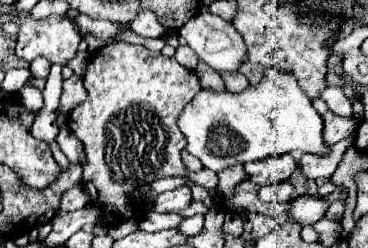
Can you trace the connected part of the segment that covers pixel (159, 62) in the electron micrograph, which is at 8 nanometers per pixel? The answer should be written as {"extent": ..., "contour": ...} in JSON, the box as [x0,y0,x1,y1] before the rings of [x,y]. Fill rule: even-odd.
{"extent":[68,42,200,224],"contour":[[[124,42],[108,44],[96,54],[92,54],[82,82],[88,92],[88,98],[68,114],[68,128],[76,132],[76,136],[84,142],[86,162],[82,166],[84,168],[82,184],[90,192],[90,200],[96,206],[102,206],[106,222],[116,224],[120,220],[136,216],[136,208],[132,208],[128,194],[138,190],[140,184],[166,176],[188,174],[186,166],[180,160],[180,152],[186,146],[186,140],[182,138],[176,120],[178,114],[182,112],[182,106],[186,106],[186,102],[190,102],[190,98],[194,98],[194,94],[200,90],[200,82],[194,70],[184,68],[174,58],[166,58],[160,52],[152,52],[142,44],[124,44]],[[108,126],[110,126],[110,160],[106,162]]]}

